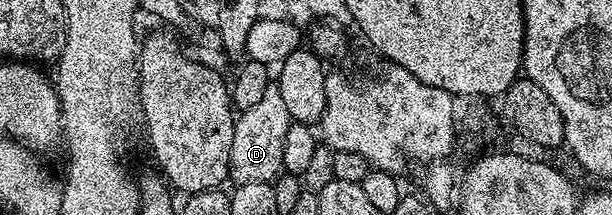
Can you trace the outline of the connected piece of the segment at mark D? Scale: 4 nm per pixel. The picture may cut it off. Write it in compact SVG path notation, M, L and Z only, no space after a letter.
M269 85L261 96L261 101L253 109L239 111L233 129L233 145L229 149L231 169L230 178L236 184L271 183L279 178L283 171L283 154L285 153L285 133L293 122L285 101L281 98L278 85Z

